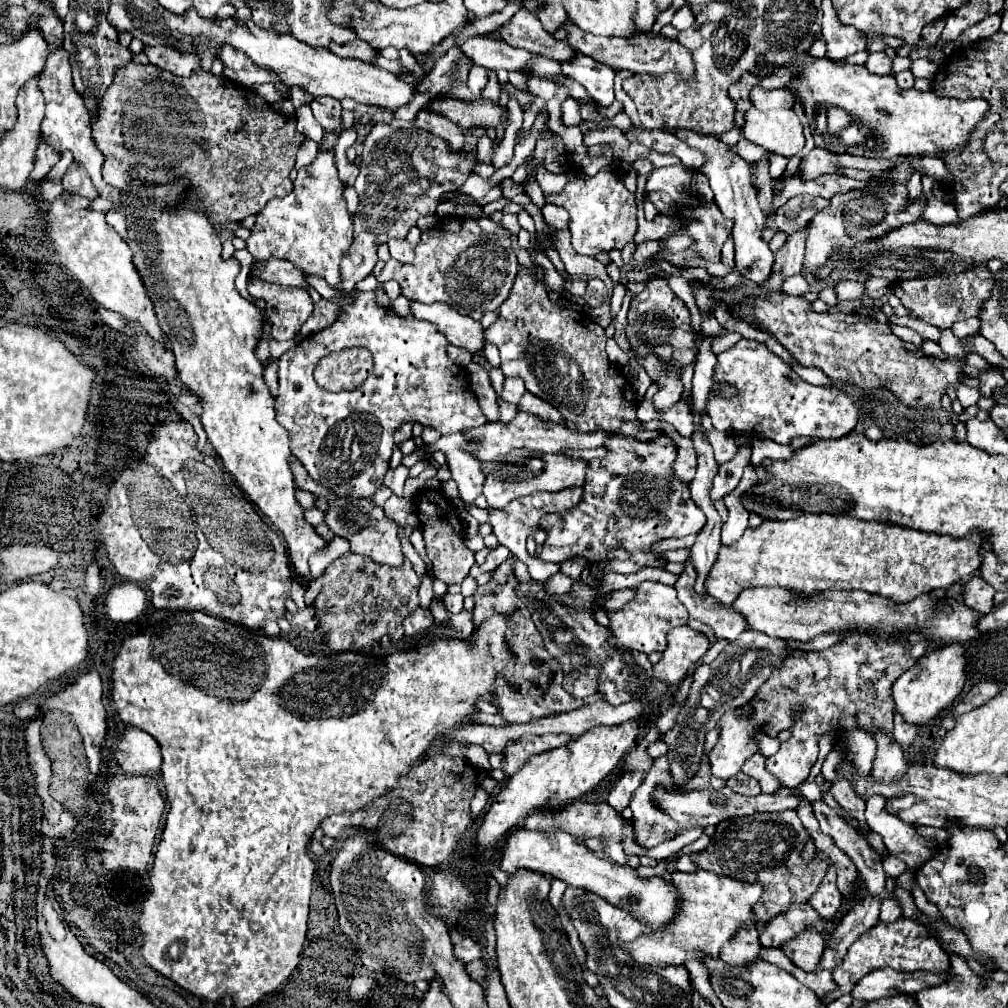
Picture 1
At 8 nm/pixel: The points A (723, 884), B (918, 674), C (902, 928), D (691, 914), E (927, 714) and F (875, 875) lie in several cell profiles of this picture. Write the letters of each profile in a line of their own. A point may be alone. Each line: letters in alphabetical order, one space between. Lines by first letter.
A D
B E
C
F

